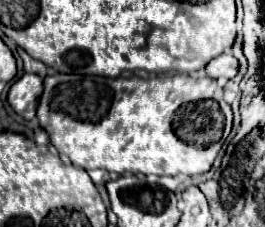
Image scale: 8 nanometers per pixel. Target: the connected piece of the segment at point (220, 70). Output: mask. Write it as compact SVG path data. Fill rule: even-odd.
M230 51L214 57L206 67L206 75L212 79L232 79L238 73L238 61L232 57Z

